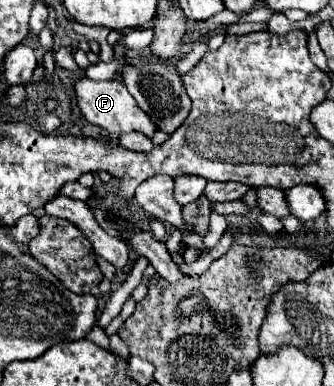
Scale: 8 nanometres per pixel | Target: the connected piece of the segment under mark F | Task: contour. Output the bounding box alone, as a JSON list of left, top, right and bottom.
[74,76,156,136]

